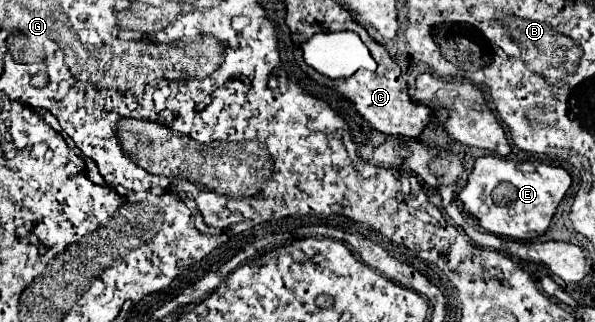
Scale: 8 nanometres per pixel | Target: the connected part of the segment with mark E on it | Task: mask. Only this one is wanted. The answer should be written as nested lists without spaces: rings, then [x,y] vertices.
[[[493,154],[475,160],[473,172],[467,178],[465,188],[459,192],[459,200],[463,202],[465,212],[473,214],[483,230],[515,240],[535,240],[547,232],[559,202],[571,186],[571,176],[561,166],[549,166],[537,160],[525,162],[533,163],[535,168],[523,172],[513,160]]]

